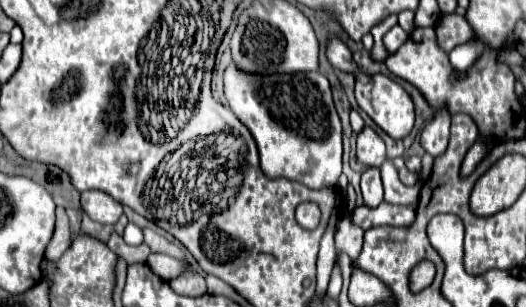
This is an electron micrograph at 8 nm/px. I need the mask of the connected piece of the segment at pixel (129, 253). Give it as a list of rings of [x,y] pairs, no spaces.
[[[116,235],[116,245],[114,245],[114,253],[120,255],[126,263],[146,263],[146,257],[150,253],[148,245],[138,245],[138,247],[130,247],[124,243],[124,239],[118,239]]]

